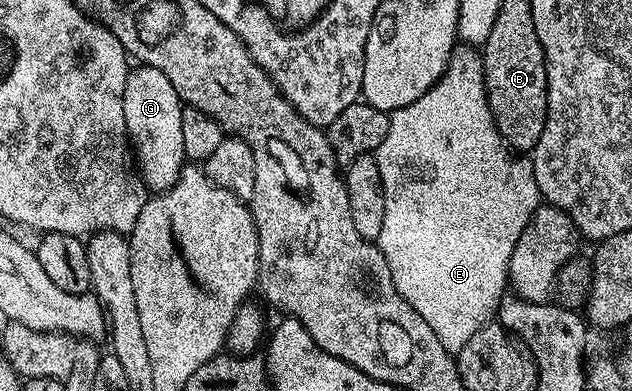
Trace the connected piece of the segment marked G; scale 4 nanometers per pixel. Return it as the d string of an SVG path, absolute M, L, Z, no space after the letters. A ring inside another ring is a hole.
M142 64L130 67L123 86L123 118L141 181L150 193L166 192L186 167L183 150L183 105L171 78L163 70Z

